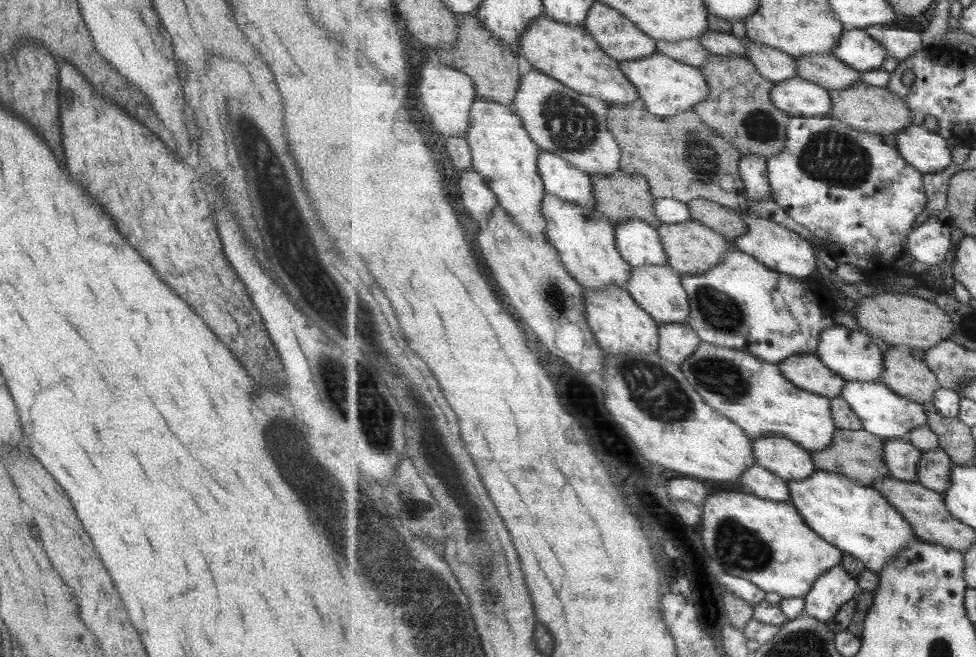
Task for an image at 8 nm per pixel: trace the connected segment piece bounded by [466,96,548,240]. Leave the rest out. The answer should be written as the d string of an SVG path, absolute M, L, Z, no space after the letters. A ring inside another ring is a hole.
M477 96L471 110L470 130L466 139L471 147L473 166L482 174L491 190L498 196L499 204L513 215L528 235L545 237L548 226L542 215L542 200L546 186L538 171L538 156L542 152L538 143L531 138L523 120L509 105L502 105Z

